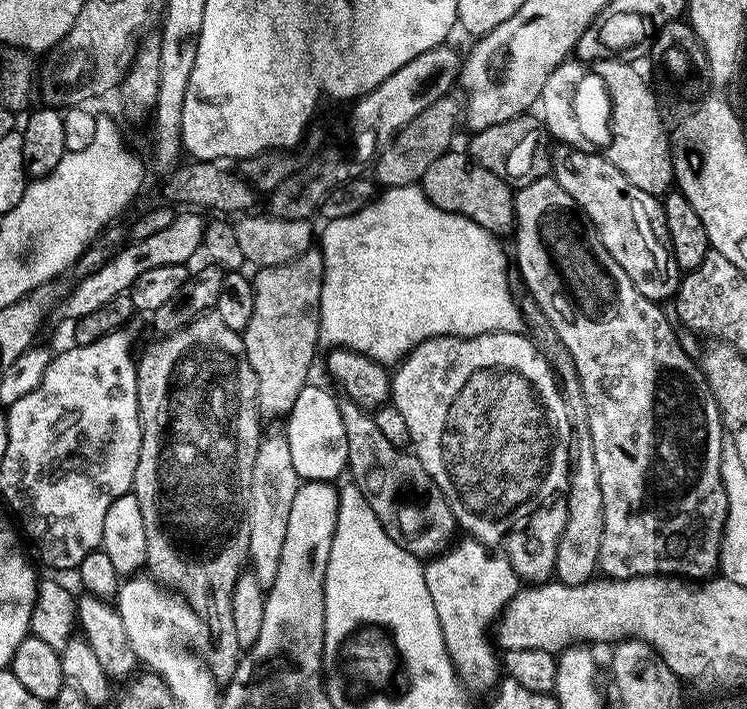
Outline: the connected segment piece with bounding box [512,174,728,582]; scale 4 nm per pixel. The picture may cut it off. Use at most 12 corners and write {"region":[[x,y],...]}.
{"region":[[550,174],[512,201],[572,355],[599,571],[703,582],[725,421],[673,321]]}

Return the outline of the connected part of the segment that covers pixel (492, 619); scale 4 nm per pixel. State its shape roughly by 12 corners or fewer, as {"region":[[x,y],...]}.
{"region":[[457,539],[424,564],[444,648],[467,681],[522,587],[506,557]]}

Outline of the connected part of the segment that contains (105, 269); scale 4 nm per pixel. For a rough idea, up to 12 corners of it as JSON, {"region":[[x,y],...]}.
{"region":[[180,210],[170,226],[113,251],[59,305],[69,322],[131,293],[146,270],[187,265],[205,217]]}

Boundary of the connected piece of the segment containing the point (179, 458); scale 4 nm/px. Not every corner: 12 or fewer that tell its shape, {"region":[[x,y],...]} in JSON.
{"region":[[205,314],[136,366],[146,568],[234,678],[262,417]]}

